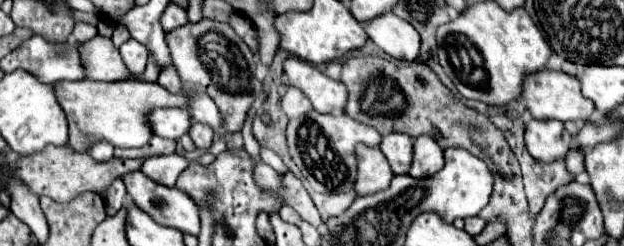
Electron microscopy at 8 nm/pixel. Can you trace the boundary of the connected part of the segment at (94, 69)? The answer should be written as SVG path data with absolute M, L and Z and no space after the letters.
M95 35L93 39L79 43L77 49L87 79L119 81L127 77L129 71L119 55L119 49L111 43L111 39Z

